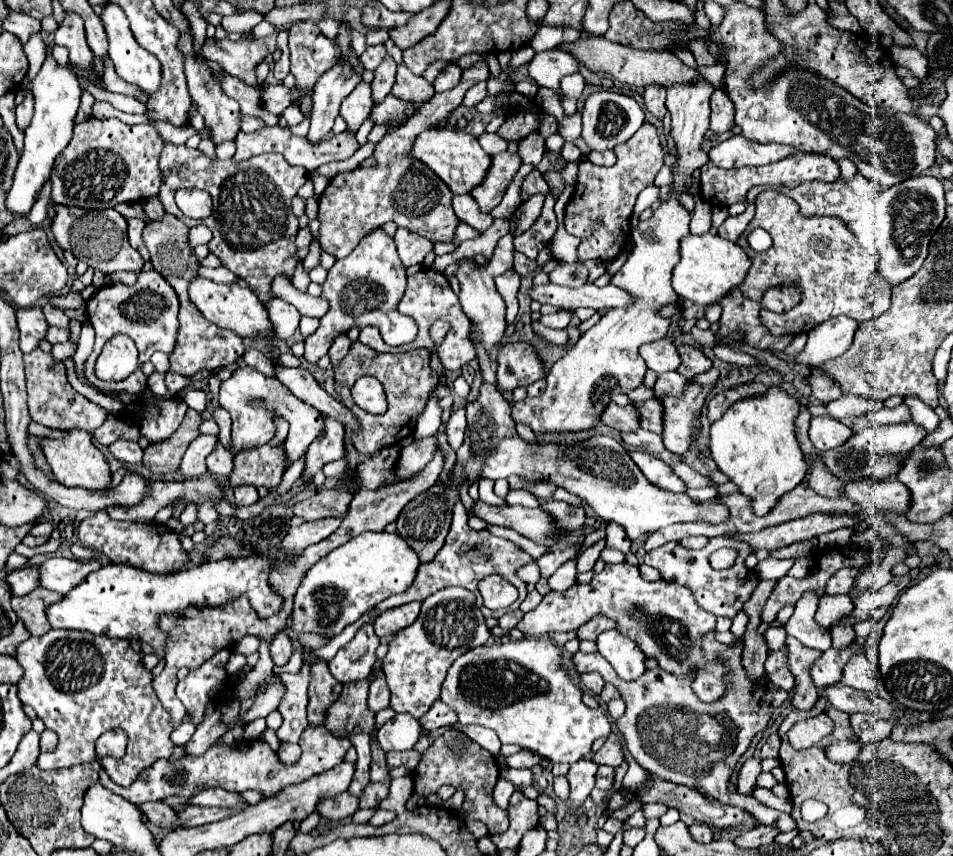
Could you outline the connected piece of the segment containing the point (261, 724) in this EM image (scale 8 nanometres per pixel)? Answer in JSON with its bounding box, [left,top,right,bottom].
[244,718,266,740]

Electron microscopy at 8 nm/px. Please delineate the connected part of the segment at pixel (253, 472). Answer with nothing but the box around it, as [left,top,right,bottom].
[226,417,288,488]

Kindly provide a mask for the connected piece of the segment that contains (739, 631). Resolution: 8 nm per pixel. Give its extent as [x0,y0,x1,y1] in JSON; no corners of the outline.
[732,610,748,642]

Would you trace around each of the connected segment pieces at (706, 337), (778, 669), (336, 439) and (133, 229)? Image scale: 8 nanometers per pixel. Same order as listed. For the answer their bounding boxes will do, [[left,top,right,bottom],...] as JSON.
[[691,326,716,346],[764,646,796,692],[302,416,346,490],[128,218,150,262]]

